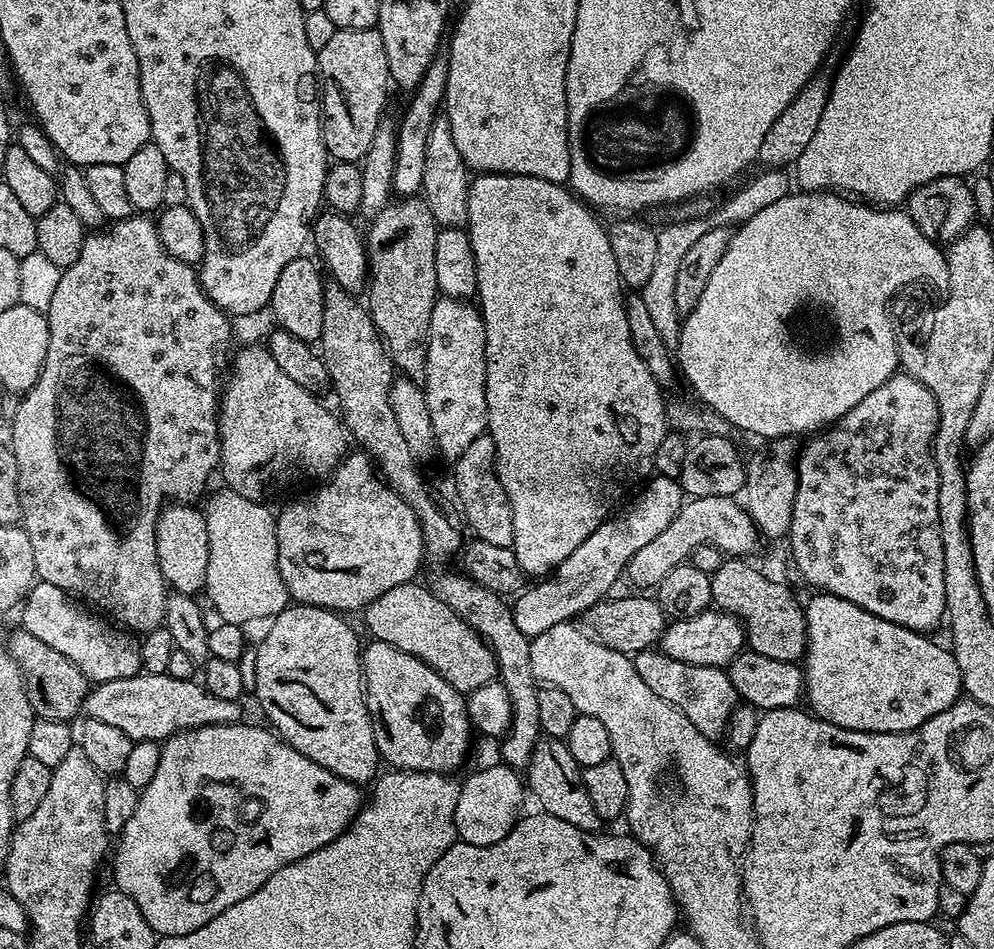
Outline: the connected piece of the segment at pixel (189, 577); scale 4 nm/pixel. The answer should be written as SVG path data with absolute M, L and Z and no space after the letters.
M169 503L160 512L156 523L156 549L165 585L172 592L195 597L205 591L206 566L209 561L207 518L200 508L192 504Z

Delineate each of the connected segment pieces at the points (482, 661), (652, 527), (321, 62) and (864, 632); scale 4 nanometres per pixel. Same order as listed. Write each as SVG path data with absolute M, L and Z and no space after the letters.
M420 582L394 586L394 590L386 590L386 594L374 598L374 602L363 609L363 616L372 640L381 640L406 654L414 654L414 658L434 668L461 694L469 694L497 679L492 647L465 620L454 614L431 587L424 585L423 588Z
M656 474L647 481L647 484L648 489L625 512L617 511L607 520L603 520L598 526L598 530L594 530L594 534L590 534L590 538L586 538L586 542L582 542L582 546L578 546L578 550L574 550L574 554L570 554L570 558L566 558L559 566L553 568L551 573L539 582L533 583L536 584L533 588L526 589L527 587L525 587L515 597L515 599L517 598L516 604L514 600L511 610L514 614L514 623L518 625L518 630L522 630L522 634L531 638L537 636L539 632L550 630L550 626L558 626L576 618L572 616L581 617L588 608L605 599L611 593L608 591L619 580L622 580L630 558L634 558L638 554L638 550L642 550L642 546L647 546L653 538L658 538L658 534L662 534L662 530L666 530L666 526L670 526L670 522L674 522L674 518L680 513L680 508L686 503L680 481Z
M341 28L330 38L330 43L322 46L318 54L318 72L322 77L322 112L326 117L324 124L324 146L329 157L336 162L363 161L379 130L384 107L388 104L390 77L386 66L386 46L376 28L350 30Z
M816 594L803 609L808 624L808 645L802 657L804 696L807 707L820 719L855 732L912 732L961 699L958 662L945 645L928 640L932 638L925 633L886 622L854 602L827 594Z

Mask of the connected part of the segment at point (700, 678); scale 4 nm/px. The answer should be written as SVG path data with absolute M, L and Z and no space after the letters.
M659 650L635 653L634 663L642 682L646 682L646 686L650 686L658 698L670 702L679 712L686 714L686 718L698 726L703 736L720 738L716 736L723 734L732 711L738 705L736 691L724 668L686 665L685 662L665 656Z

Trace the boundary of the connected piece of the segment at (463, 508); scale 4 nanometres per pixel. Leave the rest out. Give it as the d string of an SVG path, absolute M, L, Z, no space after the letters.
M485 434L474 438L466 450L454 461L456 468L456 496L460 499L459 511L465 525L472 527L471 535L482 542L491 542L493 546L512 547L514 542L514 514L510 510L510 498L506 498L506 490L502 490L502 482L496 473L496 451L491 436Z

